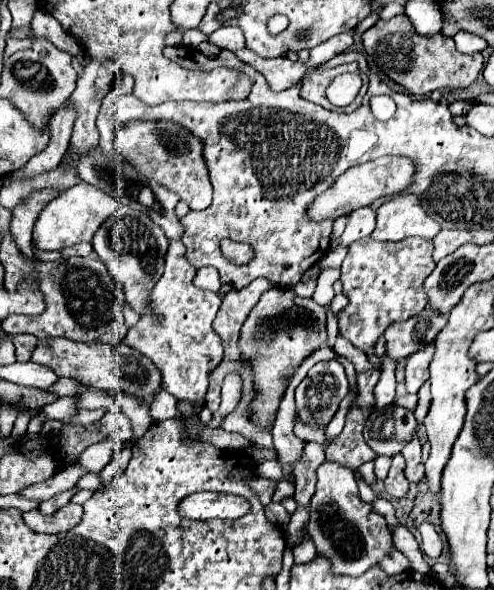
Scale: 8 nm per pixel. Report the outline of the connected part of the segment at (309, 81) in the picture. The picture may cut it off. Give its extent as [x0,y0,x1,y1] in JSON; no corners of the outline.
[302,62,368,113]

